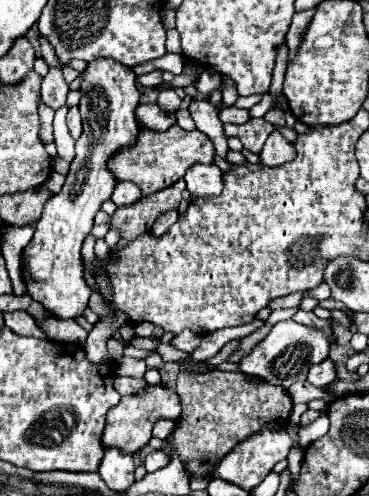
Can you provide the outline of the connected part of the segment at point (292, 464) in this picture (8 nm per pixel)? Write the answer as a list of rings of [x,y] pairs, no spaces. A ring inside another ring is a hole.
[[[291,450],[291,454],[289,454],[289,458],[287,458],[287,462],[289,462],[289,472],[291,472],[291,480],[297,480],[297,476],[299,476],[299,468],[301,468],[301,458],[303,458],[303,454],[299,452],[299,450]]]

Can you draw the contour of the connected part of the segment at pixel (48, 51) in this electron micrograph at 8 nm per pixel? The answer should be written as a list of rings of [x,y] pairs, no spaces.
[[[39,36],[39,46],[41,46],[41,56],[43,56],[43,60],[47,62],[47,64],[57,64],[55,60],[55,52],[53,52],[53,46],[45,40],[45,36]]]

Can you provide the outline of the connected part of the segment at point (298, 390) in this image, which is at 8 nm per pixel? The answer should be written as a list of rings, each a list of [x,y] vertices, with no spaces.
[[[307,380],[305,381],[297,381],[295,384],[291,386],[288,390],[292,402],[294,404],[297,403],[309,403],[312,400],[315,399],[322,399],[327,404],[331,403],[335,398],[338,396],[335,396],[334,394],[327,393],[324,389],[319,389],[315,386],[313,386],[311,383],[309,383]]]

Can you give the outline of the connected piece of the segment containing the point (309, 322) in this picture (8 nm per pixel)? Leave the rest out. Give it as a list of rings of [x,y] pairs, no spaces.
[[[297,310],[297,314],[293,316],[295,322],[301,322],[305,326],[315,326],[315,328],[329,328],[329,320],[319,320],[313,312],[303,312],[303,310]]]

